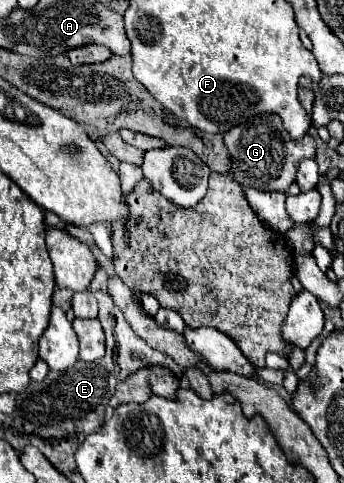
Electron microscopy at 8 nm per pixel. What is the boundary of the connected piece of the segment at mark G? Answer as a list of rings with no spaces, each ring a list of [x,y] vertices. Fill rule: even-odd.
[[[268,113],[252,117],[246,125],[236,125],[224,133],[224,145],[230,153],[230,173],[242,187],[280,193],[286,193],[294,183],[300,159],[316,155],[316,143],[310,135],[306,135],[302,141],[292,141],[282,127],[282,119]]]

